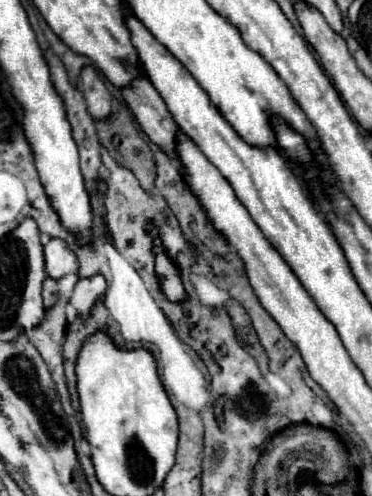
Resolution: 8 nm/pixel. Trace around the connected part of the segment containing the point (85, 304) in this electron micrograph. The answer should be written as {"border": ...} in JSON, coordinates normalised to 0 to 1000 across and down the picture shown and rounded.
{"border":[[[250,556],[250,560],[218,560],[202,577],[202,589],[191,597],[191,617],[207,625],[218,645],[234,645],[245,633],[245,621],[255,617],[255,609],[282,593],[288,573],[282,560],[272,556]]]}

